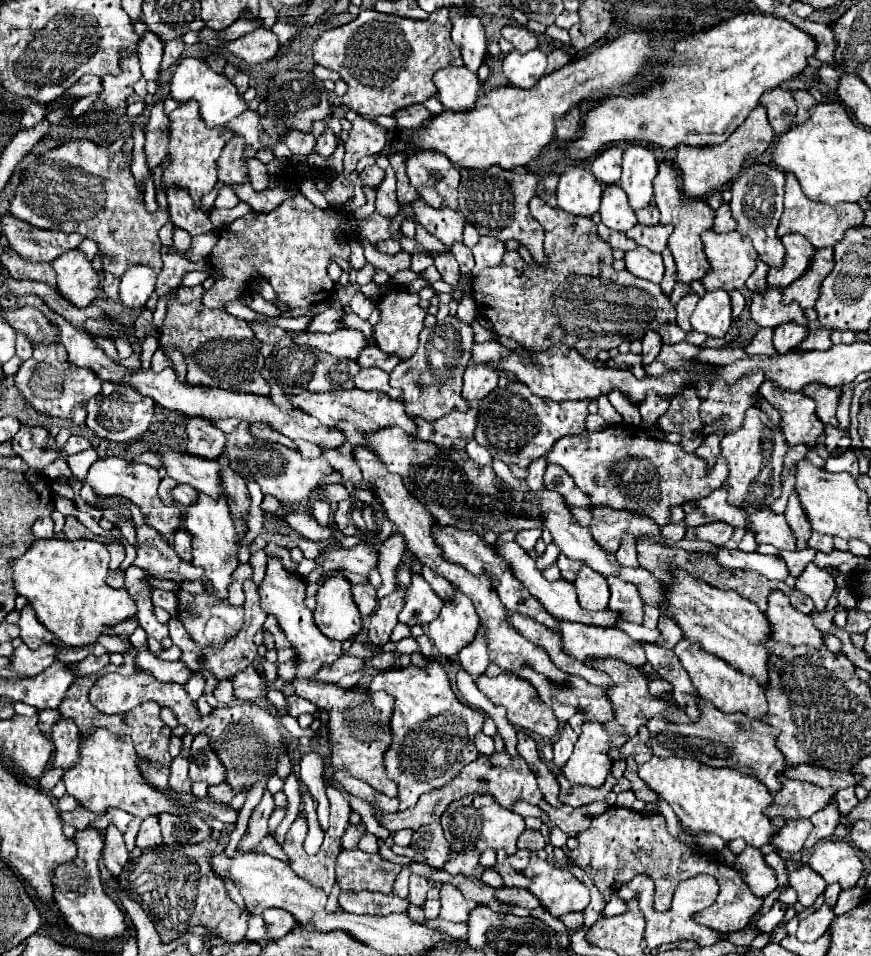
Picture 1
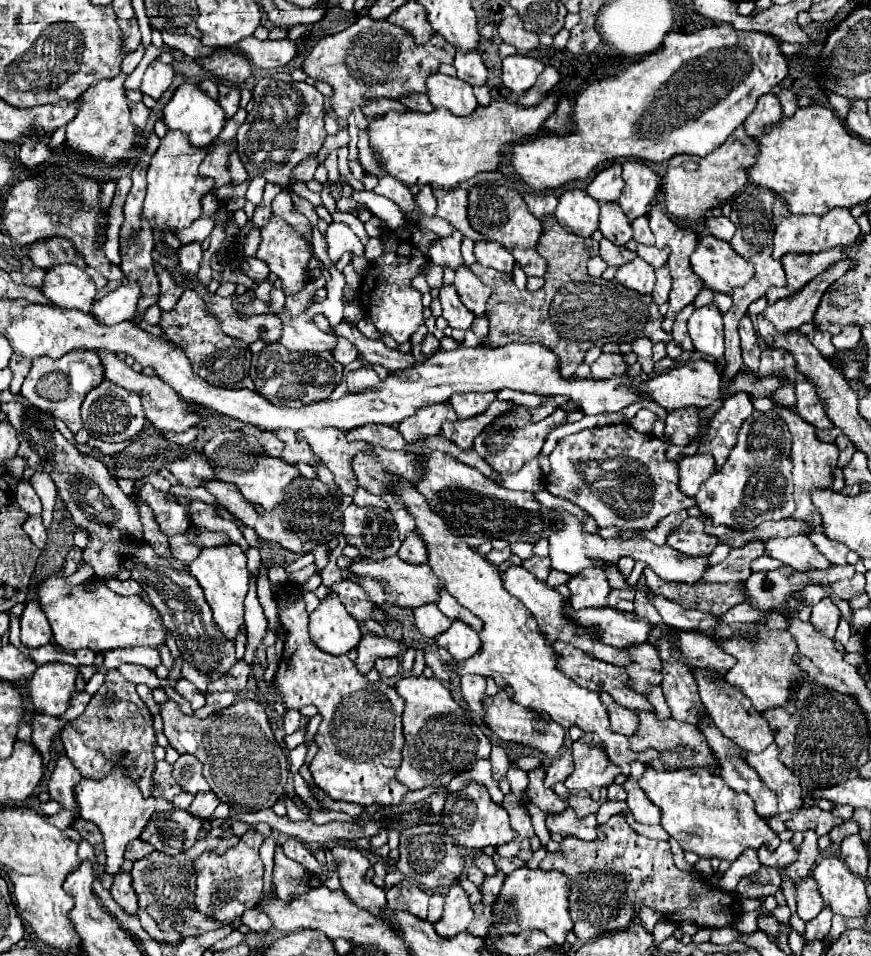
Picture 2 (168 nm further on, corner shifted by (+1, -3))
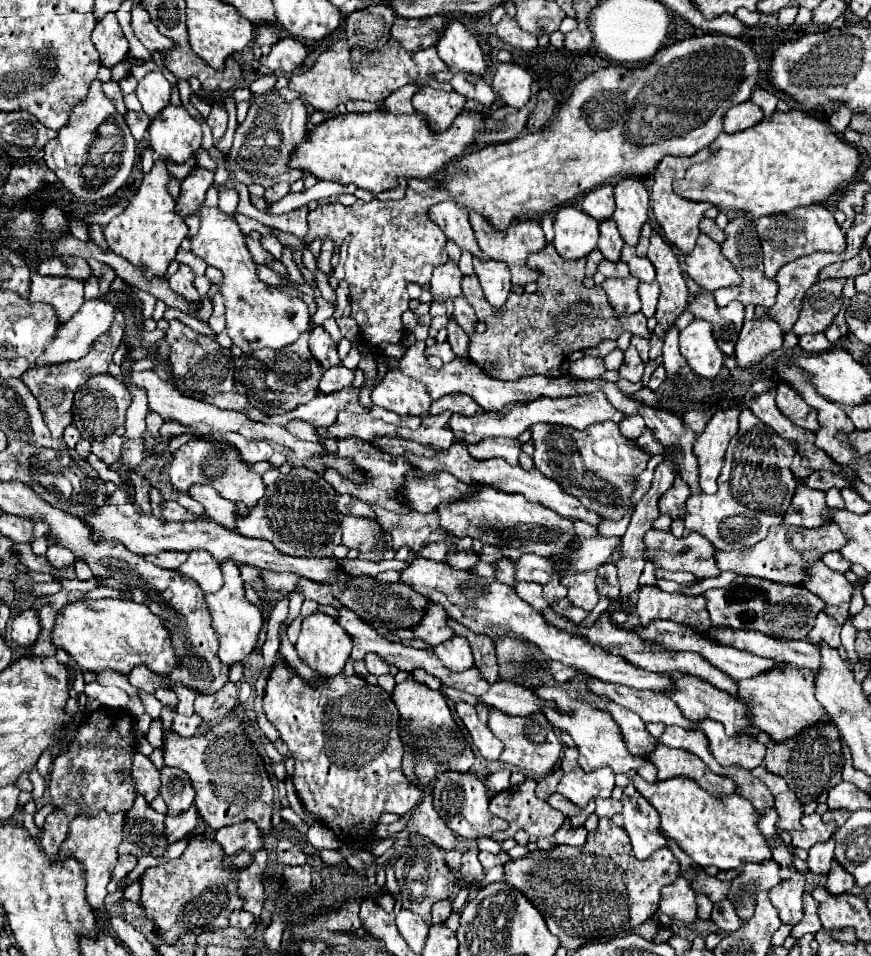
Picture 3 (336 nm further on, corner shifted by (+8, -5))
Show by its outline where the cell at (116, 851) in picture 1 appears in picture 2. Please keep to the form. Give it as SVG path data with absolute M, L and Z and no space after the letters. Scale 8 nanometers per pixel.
M117 872L113 874L113 886L111 886L111 896L113 900L127 912L127 914L135 914L137 912L137 896L133 892L131 886L131 876L127 872Z

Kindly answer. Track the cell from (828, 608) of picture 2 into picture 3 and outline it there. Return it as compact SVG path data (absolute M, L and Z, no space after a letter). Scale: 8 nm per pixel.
M820 612L816 618L816 626L808 634L808 642L828 644L830 648L838 648L840 646L840 624L826 612Z

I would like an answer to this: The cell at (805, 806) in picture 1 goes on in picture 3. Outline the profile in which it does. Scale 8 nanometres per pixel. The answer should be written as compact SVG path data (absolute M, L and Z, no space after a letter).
M810 814L810 816L802 816L802 828L792 832L790 836L792 836L794 846L808 850L810 846L814 846L818 842L830 840L834 830L836 830L836 822L824 824L818 814Z

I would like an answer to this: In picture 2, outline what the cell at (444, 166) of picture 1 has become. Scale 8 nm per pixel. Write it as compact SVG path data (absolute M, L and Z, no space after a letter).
M453 188L453 190L433 190L437 200L437 216L451 222L463 236L479 242L483 236L469 226L467 220L467 190Z

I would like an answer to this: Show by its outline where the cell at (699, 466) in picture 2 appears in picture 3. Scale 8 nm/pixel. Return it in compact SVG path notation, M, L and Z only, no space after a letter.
M676 478L674 486L668 492L664 492L664 496L660 496L658 500L660 514L668 514L670 518L682 518L688 496L690 496L690 486L682 478Z

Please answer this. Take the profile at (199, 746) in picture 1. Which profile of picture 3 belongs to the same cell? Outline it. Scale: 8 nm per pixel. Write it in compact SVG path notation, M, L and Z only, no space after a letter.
M162 768L160 772L160 796L164 798L168 812L166 816L178 816L182 812L186 812L192 802L194 802L194 788L188 780L188 776L184 776L184 772L180 772L178 768Z

